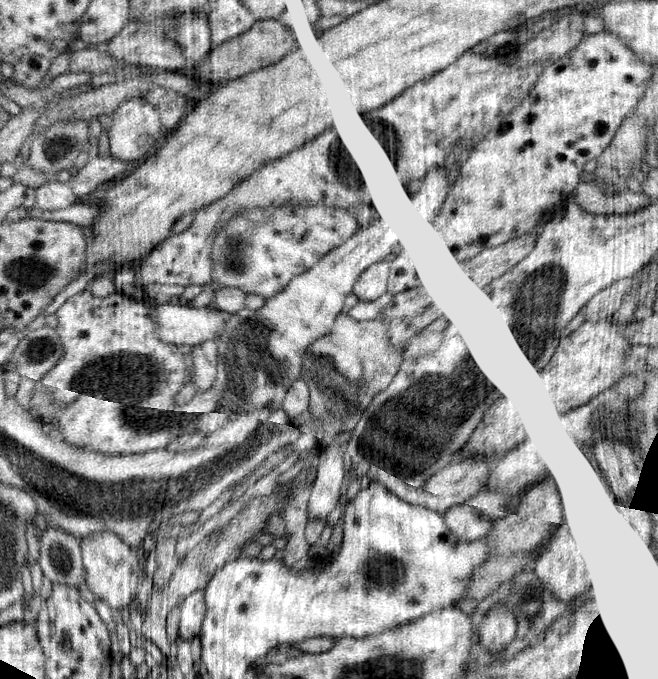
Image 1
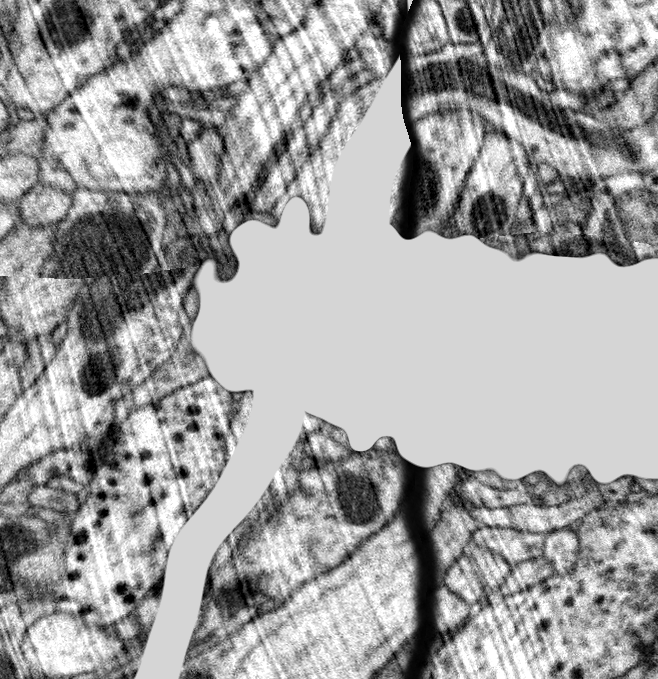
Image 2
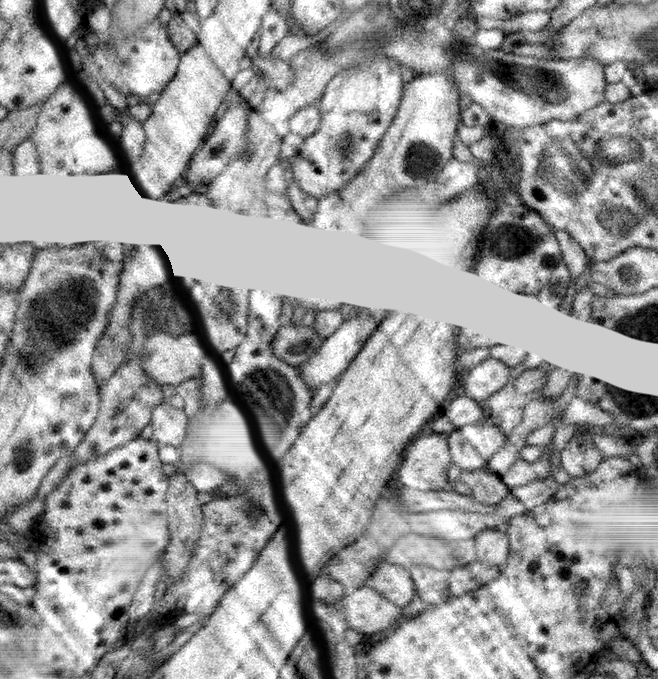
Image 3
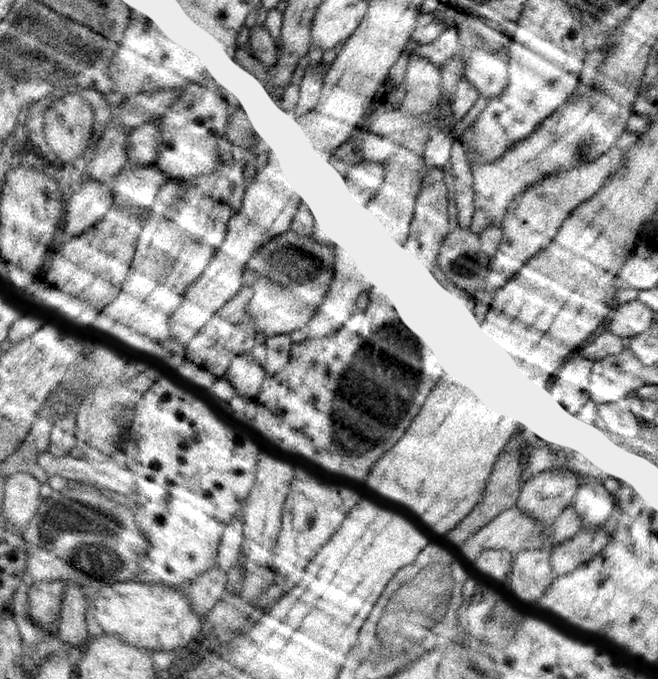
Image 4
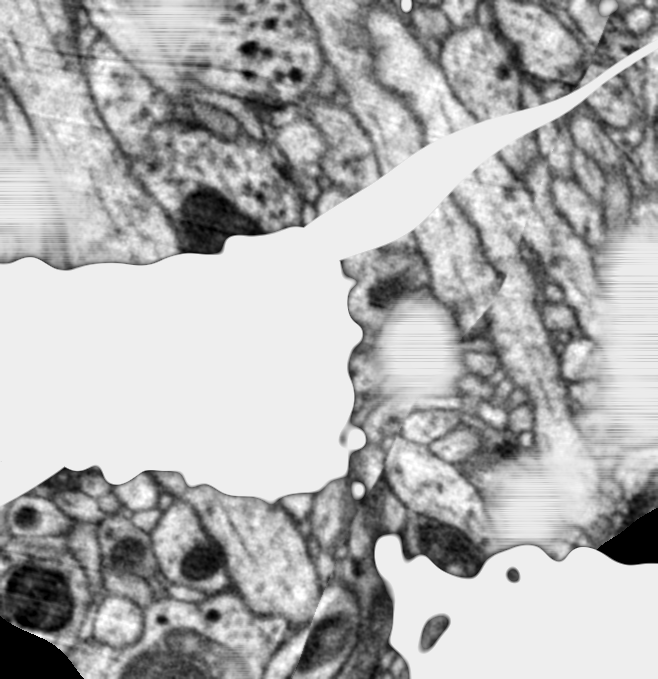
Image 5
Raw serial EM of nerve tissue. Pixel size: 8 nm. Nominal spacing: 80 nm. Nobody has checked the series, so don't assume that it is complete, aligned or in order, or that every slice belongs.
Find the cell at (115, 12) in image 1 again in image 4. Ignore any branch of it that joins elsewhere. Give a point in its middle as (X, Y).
(592, 504)

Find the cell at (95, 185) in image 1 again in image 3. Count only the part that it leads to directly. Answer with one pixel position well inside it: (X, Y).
(461, 412)

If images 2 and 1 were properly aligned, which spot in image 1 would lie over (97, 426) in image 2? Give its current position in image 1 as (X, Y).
(562, 230)

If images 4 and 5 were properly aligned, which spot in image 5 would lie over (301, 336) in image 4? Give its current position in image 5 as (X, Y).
(307, 214)

